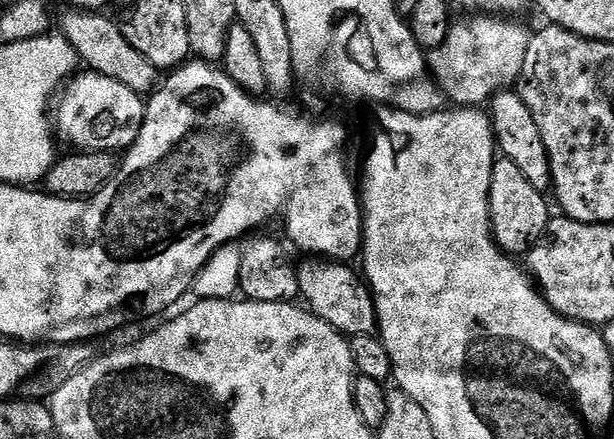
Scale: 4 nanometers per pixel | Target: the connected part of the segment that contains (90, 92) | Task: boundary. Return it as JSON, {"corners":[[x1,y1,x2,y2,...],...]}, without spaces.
{"corners":[[90,71,80,72,66,82,58,101,59,110,56,113,54,110,53,125,58,140,62,144,64,141,71,145,67,147,72,150,85,153,126,151,135,142,137,135,141,135,144,98,125,87,125,83,117,83,117,79]]}

